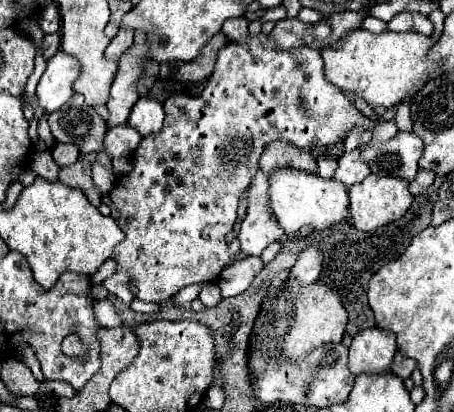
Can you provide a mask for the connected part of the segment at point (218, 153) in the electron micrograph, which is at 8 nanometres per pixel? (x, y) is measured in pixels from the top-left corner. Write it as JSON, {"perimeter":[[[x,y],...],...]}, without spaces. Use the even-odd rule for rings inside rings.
{"perimeter":[[[259,34],[257,38],[253,36],[247,36],[245,44],[227,44],[223,50],[219,50],[217,54],[217,62],[215,62],[215,70],[205,86],[205,90],[197,96],[197,98],[189,98],[189,96],[171,96],[165,100],[165,122],[163,122],[163,128],[161,132],[153,134],[153,136],[145,136],[139,144],[139,150],[133,152],[133,170],[127,174],[127,176],[121,176],[113,190],[111,190],[111,202],[113,206],[119,210],[121,218],[127,222],[127,230],[125,230],[125,238],[115,246],[113,250],[113,258],[119,266],[125,266],[131,276],[133,276],[133,282],[137,284],[139,292],[137,292],[137,298],[143,300],[143,302],[167,302],[169,298],[173,298],[181,288],[189,286],[189,284],[197,284],[197,282],[215,282],[223,268],[227,268],[229,264],[235,262],[235,256],[229,252],[229,244],[227,244],[227,232],[233,228],[235,220],[237,220],[237,204],[239,204],[239,196],[241,192],[251,184],[251,178],[253,174],[257,172],[259,168],[259,156],[265,148],[265,144],[273,142],[273,140],[285,140],[297,148],[303,148],[303,150],[315,150],[315,148],[321,148],[321,146],[329,146],[329,144],[335,144],[339,140],[343,140],[349,130],[353,130],[357,124],[365,124],[365,126],[377,126],[379,120],[369,120],[365,118],[343,94],[339,88],[335,88],[333,84],[329,84],[323,76],[323,58],[317,50],[313,48],[307,48],[307,46],[301,46],[301,48],[295,48],[295,50],[289,50],[289,52],[279,52],[273,48],[273,40],[271,36],[267,34]]]}

